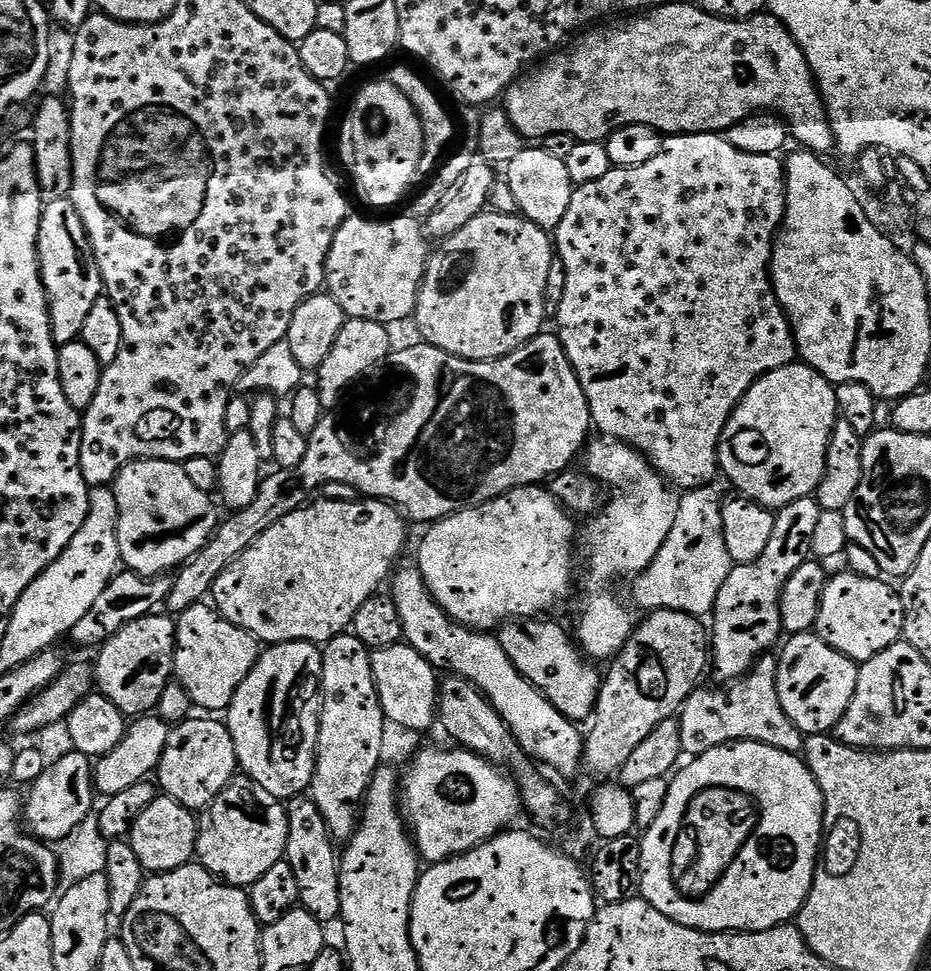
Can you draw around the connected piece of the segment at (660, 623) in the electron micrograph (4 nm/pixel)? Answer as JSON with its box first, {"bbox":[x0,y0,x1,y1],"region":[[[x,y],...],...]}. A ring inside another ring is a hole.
{"bbox":[583,608,710,777],"region":[[[658,608],[647,613],[644,621],[635,625],[623,651],[611,661],[612,669],[606,672],[600,685],[600,697],[596,699],[596,711],[591,717],[592,729],[587,729],[584,741],[583,767],[592,776],[615,777],[626,766],[626,760],[638,746],[642,746],[656,726],[673,719],[683,708],[690,694],[701,687],[704,667],[710,664],[710,632],[705,621],[678,610]]]}

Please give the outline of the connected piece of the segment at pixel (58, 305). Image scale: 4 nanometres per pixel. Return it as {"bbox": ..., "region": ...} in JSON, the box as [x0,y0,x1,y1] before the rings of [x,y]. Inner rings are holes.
{"bbox":[38,199,105,346],"region":[[[72,199],[50,200],[43,205],[38,230],[38,255],[40,256],[40,277],[48,295],[48,313],[52,323],[54,342],[59,346],[80,340],[82,322],[86,322],[94,302],[98,302],[98,298],[105,295],[105,291],[104,279],[98,270],[92,243],[86,234],[86,226],[82,226],[82,218],[78,216],[78,210]]]}

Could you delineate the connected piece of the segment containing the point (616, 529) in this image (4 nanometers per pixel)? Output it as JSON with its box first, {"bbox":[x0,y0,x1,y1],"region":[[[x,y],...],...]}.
{"bbox":[586,438,680,584],"region":[[[596,438],[587,445],[586,457],[588,475],[596,477],[601,484],[611,486],[620,484],[620,489],[611,493],[610,502],[604,505],[603,512],[591,521],[588,528],[588,544],[592,549],[588,552],[588,580],[592,584],[604,584],[607,580],[616,580],[619,576],[635,578],[645,572],[654,562],[654,558],[663,543],[670,538],[670,530],[674,526],[674,518],[678,514],[680,496],[677,489],[673,488],[664,477],[657,474],[652,463],[641,452],[623,444],[620,440]]]}

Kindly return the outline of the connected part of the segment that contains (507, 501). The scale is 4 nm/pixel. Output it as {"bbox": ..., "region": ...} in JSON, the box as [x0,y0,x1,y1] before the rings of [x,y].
{"bbox":[418,486,576,630],"region":[[[529,486],[527,488],[515,488],[513,492],[502,494],[490,502],[480,504],[477,508],[464,508],[461,512],[456,512],[448,516],[445,520],[437,520],[431,525],[432,528],[424,536],[424,541],[420,544],[420,561],[418,567],[422,574],[430,594],[457,622],[465,628],[475,628],[477,630],[496,630],[506,620],[517,616],[540,616],[548,614],[551,608],[556,608],[572,592],[572,547],[576,544],[576,524],[567,508],[559,504],[552,497],[551,491],[540,486]]]}

